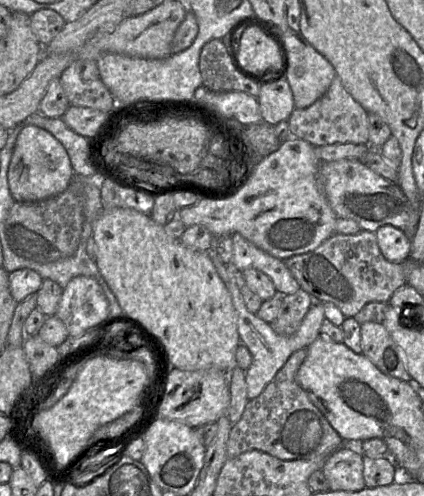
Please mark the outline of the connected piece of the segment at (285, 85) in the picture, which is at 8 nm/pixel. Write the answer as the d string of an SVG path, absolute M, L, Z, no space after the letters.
M287 77L276 83L260 86L258 103L264 122L275 126L288 120L295 105Z

